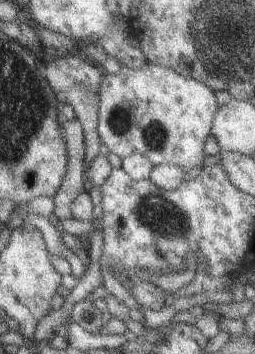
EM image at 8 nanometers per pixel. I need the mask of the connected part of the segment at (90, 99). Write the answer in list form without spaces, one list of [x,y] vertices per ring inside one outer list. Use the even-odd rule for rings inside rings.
[[[82,52],[75,54],[67,53],[61,58],[51,58],[47,60],[49,64],[45,66],[45,80],[49,84],[49,88],[53,89],[55,98],[60,104],[69,104],[73,109],[73,118],[80,122],[84,136],[84,178],[83,191],[86,193],[94,186],[87,178],[87,166],[91,164],[91,160],[99,155],[100,138],[96,131],[96,112],[98,108],[98,88],[103,75],[102,68],[95,62],[91,62],[84,57]]]

